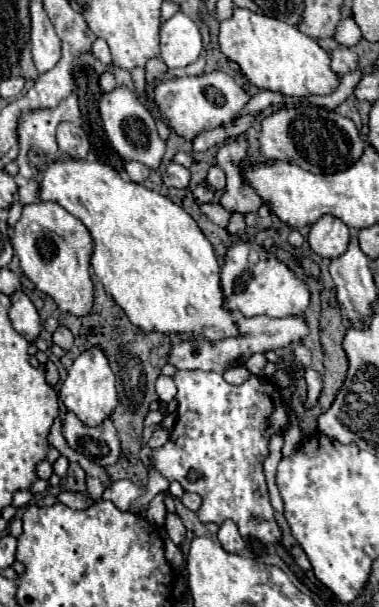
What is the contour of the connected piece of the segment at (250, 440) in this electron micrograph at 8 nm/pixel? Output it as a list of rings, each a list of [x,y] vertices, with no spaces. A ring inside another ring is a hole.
[[[178,370],[172,376],[178,394],[176,394],[176,424],[170,430],[170,436],[164,446],[150,448],[142,446],[140,460],[144,468],[158,470],[168,482],[180,482],[186,492],[196,492],[204,498],[204,506],[198,510],[200,522],[222,524],[224,520],[234,520],[242,538],[258,538],[266,546],[278,546],[282,532],[274,520],[274,508],[270,504],[268,486],[264,478],[262,464],[268,458],[268,440],[276,434],[284,434],[290,426],[290,406],[286,404],[282,390],[270,380],[252,374],[246,382],[232,386],[216,372],[204,370]]]

